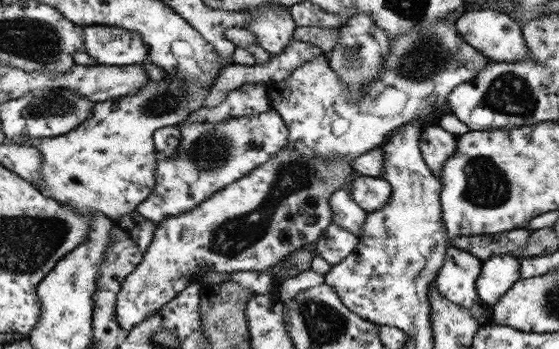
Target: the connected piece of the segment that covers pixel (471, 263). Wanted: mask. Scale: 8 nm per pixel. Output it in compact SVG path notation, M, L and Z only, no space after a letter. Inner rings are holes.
M447 247L446 256L435 280L435 288L446 301L466 308L473 314L479 326L492 324L493 308L478 297L476 282L482 270L482 261L469 251Z

